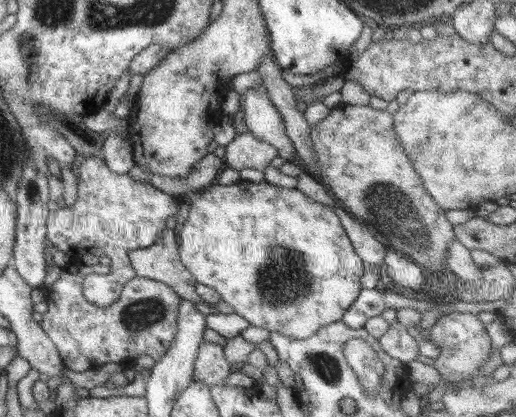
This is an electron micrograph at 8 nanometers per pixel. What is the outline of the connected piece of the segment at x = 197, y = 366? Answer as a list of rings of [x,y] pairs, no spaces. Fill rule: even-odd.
[[[208,341],[201,342],[194,361],[194,381],[209,387],[224,385],[232,371],[234,369],[226,360],[223,347]]]

